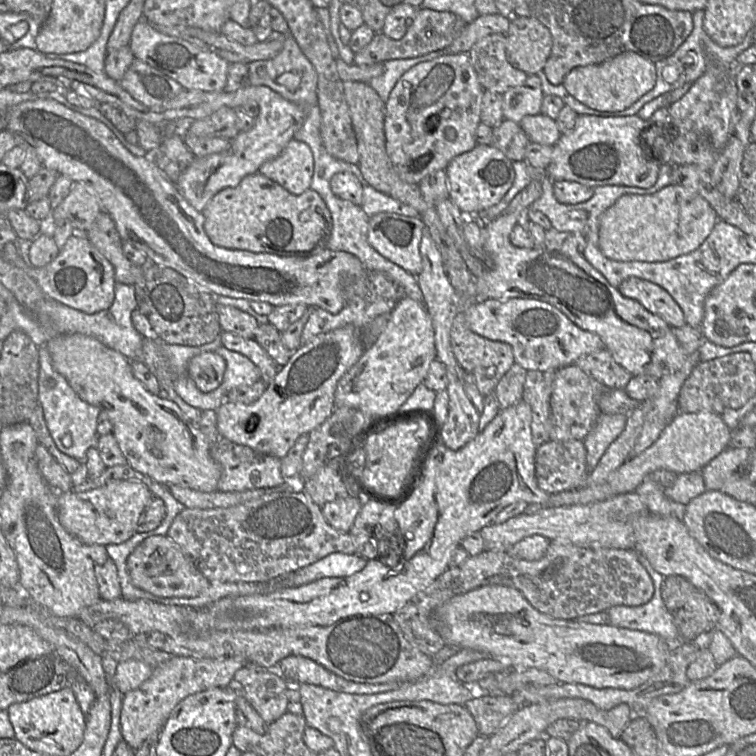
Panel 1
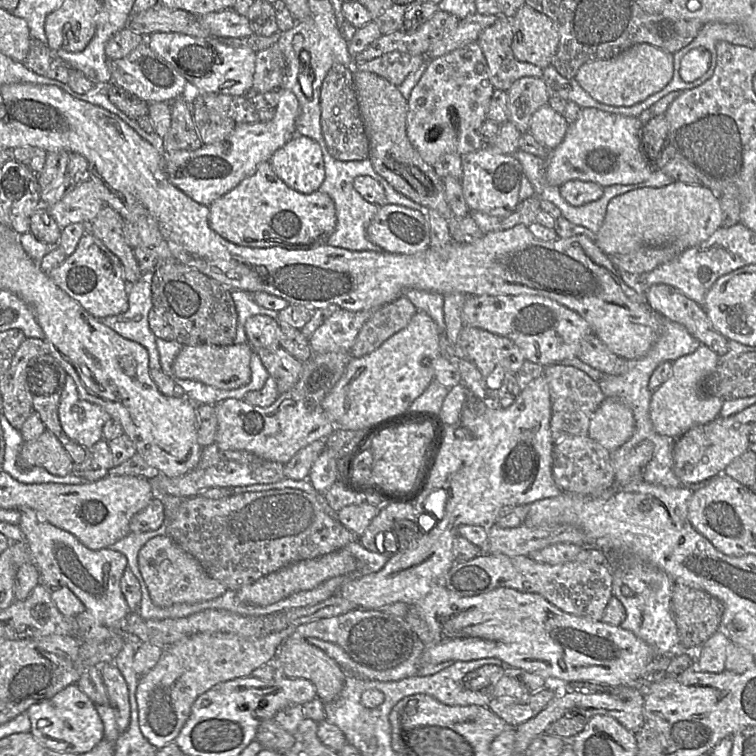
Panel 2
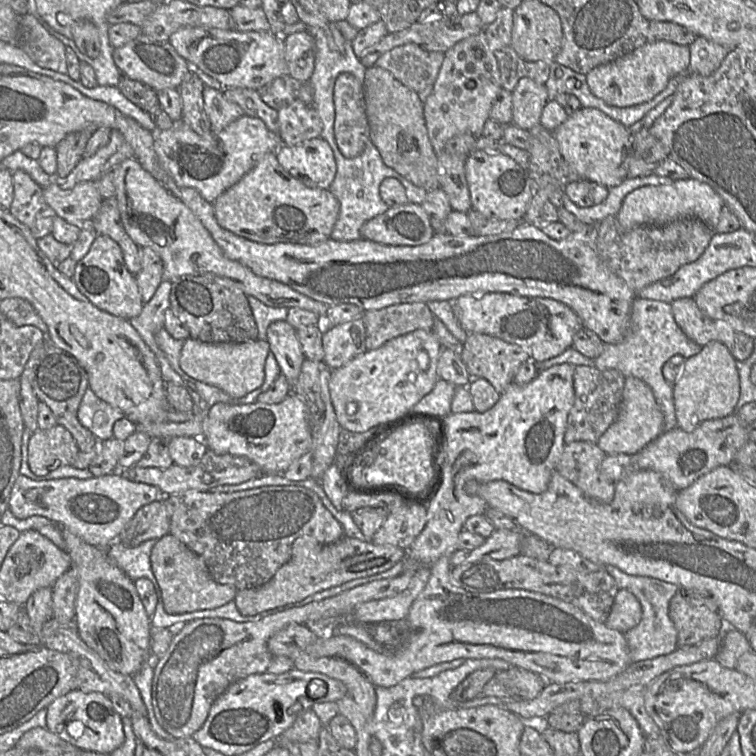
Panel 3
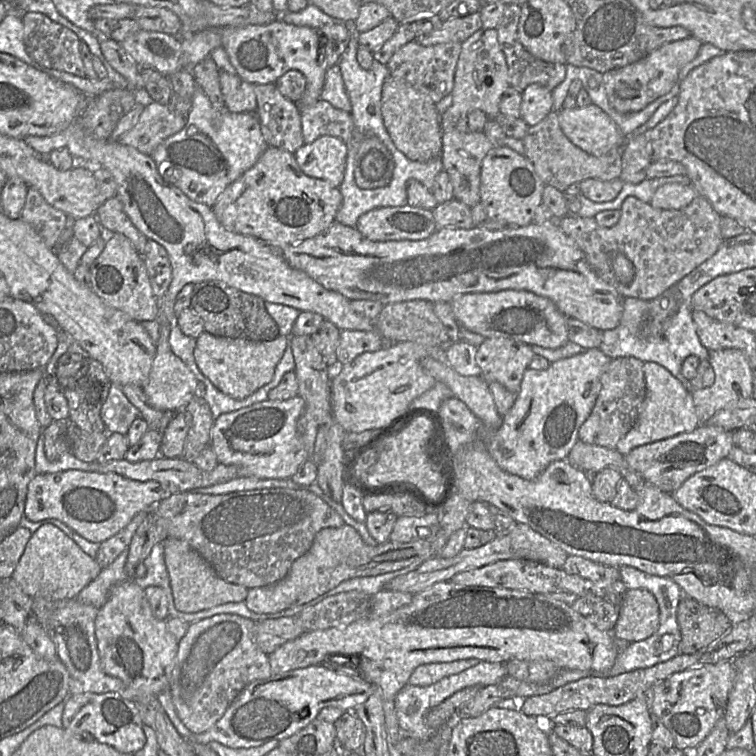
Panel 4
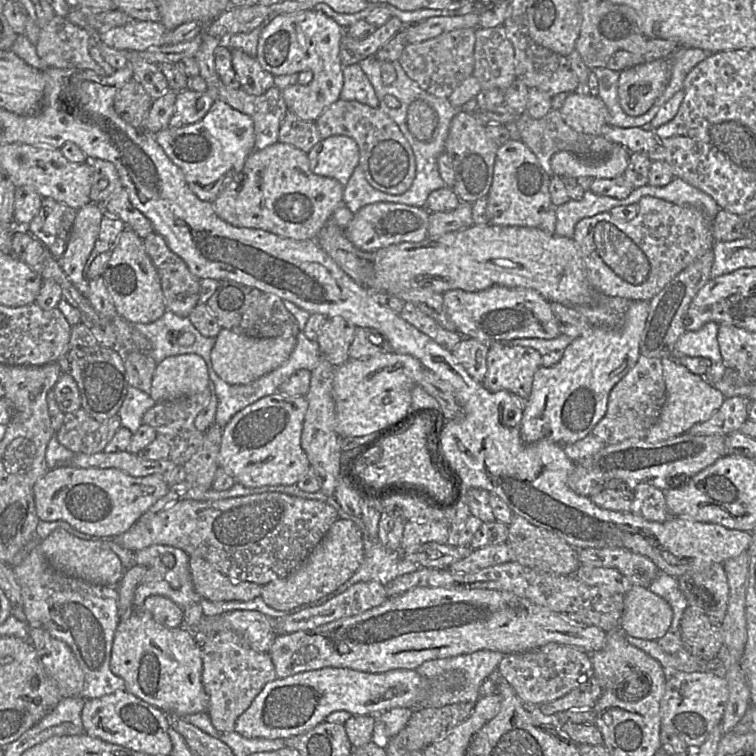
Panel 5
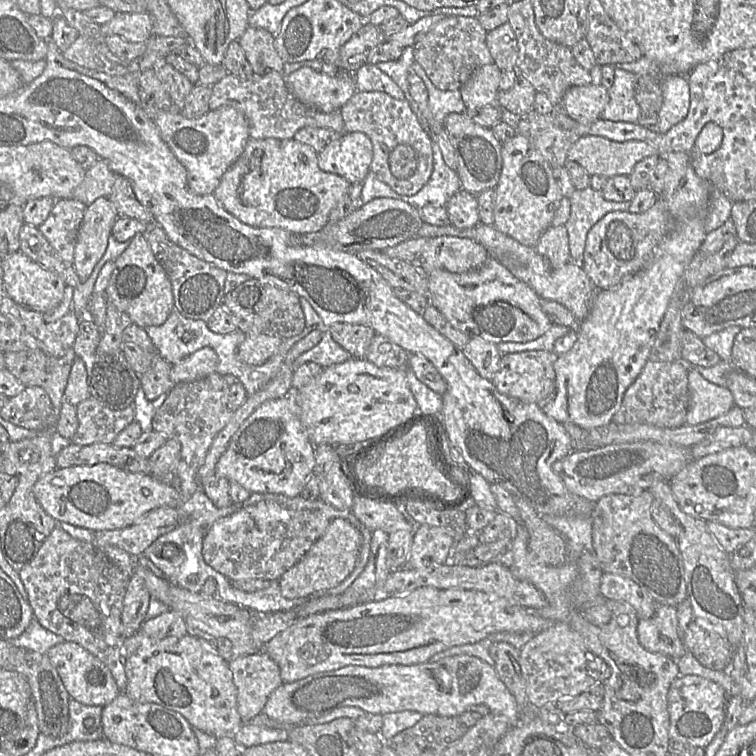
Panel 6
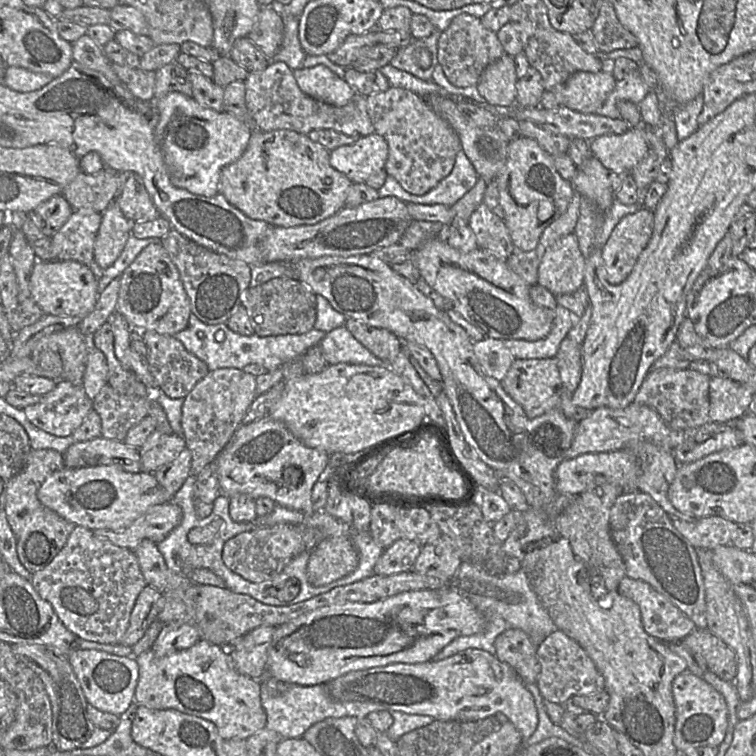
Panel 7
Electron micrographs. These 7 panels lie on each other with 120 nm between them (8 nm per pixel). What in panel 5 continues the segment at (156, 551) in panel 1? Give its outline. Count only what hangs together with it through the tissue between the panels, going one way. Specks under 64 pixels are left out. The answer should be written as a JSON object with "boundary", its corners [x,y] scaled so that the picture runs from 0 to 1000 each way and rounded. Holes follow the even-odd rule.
{"boundary":[[[251,735],[250,753],[257,780],[266,794],[331,795],[345,786],[344,772],[310,769],[267,738]]]}

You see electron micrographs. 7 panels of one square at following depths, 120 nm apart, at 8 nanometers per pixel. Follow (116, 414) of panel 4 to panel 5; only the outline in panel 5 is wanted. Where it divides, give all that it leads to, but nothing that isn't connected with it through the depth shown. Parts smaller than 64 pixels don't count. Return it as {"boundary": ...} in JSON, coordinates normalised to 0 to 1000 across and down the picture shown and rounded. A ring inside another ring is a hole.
{"boundary":[[[171,511],[156,546],[160,554],[160,565],[171,567],[177,574],[189,561],[192,546],[206,534],[197,520]]]}

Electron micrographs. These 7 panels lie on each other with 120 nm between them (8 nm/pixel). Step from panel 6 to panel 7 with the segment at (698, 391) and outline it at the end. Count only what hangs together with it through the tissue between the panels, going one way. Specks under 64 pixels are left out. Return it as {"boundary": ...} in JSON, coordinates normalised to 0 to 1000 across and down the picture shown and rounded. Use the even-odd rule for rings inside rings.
{"boundary":[[[943,497],[938,507],[939,558],[976,557],[989,546],[997,522],[971,503]]]}

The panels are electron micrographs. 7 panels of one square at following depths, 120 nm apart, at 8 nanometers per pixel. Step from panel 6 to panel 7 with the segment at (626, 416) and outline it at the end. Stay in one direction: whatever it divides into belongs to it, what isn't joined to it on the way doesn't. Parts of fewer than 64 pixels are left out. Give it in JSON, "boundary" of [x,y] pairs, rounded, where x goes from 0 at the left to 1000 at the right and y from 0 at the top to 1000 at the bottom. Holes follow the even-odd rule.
{"boundary":[[[861,488],[837,532],[866,541],[877,558],[890,569],[923,566],[938,556],[938,507],[940,497],[917,489]]]}

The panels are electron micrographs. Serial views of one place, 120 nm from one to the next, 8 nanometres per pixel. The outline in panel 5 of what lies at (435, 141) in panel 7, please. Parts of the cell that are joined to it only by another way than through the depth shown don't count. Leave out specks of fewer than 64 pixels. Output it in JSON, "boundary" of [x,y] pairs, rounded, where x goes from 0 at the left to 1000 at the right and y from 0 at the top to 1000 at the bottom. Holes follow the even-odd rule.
{"boundary":[[[448,131],[434,140],[415,160],[426,184],[442,179],[467,183],[475,194],[475,218],[488,243],[503,253],[524,258],[537,254],[550,229],[550,213],[544,190],[528,165],[503,142],[474,134]]]}

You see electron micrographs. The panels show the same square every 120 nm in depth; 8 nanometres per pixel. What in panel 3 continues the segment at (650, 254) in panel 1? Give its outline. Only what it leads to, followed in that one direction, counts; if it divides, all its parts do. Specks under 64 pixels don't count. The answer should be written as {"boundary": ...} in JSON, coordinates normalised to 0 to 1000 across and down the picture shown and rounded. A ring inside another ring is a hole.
{"boundary":[[[911,234],[893,238],[885,245],[851,246],[833,254],[825,262],[813,288],[825,304],[844,298],[878,298],[897,288],[911,287],[929,292],[946,306],[958,274],[958,266],[943,249]]]}

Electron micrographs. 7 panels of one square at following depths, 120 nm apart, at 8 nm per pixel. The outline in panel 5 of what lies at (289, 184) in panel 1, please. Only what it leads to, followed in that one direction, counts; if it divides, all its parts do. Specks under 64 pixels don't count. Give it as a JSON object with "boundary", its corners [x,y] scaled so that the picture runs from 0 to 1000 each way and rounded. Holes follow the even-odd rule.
{"boundary":[[[458,179],[431,181],[406,202],[410,225],[421,231],[440,235],[456,246],[475,218],[475,194]]]}

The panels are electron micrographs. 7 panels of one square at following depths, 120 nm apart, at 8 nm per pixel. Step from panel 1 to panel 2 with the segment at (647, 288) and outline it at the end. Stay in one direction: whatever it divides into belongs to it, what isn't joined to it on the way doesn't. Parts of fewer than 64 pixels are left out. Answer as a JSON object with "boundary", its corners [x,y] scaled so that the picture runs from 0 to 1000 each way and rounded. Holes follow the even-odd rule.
{"boundary":[[[866,376],[856,384],[851,397],[878,422],[902,430],[927,456],[937,458],[951,471],[962,467],[964,451],[943,434],[931,405],[901,385]]]}

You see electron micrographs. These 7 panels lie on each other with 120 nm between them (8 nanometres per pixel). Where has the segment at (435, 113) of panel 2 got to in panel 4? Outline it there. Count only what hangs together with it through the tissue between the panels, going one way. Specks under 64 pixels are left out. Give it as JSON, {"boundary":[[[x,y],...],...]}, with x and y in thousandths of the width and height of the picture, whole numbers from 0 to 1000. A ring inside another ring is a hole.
{"boundary":[[[656,37],[634,38],[610,57],[595,123],[598,135],[595,142],[582,149],[585,172],[603,168],[608,156],[624,146],[636,146],[647,157],[655,157],[660,151],[663,128],[673,114],[671,83],[659,56]]]}

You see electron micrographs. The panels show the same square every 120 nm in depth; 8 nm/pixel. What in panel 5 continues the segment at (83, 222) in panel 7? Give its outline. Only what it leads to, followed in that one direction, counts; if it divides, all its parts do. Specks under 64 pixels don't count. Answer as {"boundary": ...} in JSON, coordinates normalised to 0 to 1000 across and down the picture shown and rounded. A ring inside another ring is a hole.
{"boundary":[[[57,262],[50,283],[33,304],[53,317],[73,341],[79,343],[86,333],[102,280],[67,262]]]}

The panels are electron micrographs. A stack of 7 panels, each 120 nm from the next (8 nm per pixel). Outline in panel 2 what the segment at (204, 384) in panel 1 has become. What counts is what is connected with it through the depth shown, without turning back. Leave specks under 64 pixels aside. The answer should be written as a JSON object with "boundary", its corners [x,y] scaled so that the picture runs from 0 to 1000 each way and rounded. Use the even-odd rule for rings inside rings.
{"boundary":[[[329,454],[300,458],[242,458],[229,481],[230,495],[238,501],[251,501],[292,516],[308,516],[325,509],[332,500],[331,476],[336,467]]]}

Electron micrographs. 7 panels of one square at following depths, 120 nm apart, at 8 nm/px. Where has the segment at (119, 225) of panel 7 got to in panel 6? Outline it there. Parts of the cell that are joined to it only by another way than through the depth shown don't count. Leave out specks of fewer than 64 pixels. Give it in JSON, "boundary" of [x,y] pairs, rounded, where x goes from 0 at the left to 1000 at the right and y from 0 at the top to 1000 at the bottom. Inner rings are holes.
{"boundary":[[[134,261],[115,272],[104,302],[95,349],[107,373],[116,370],[136,340],[156,288],[143,262]]]}

